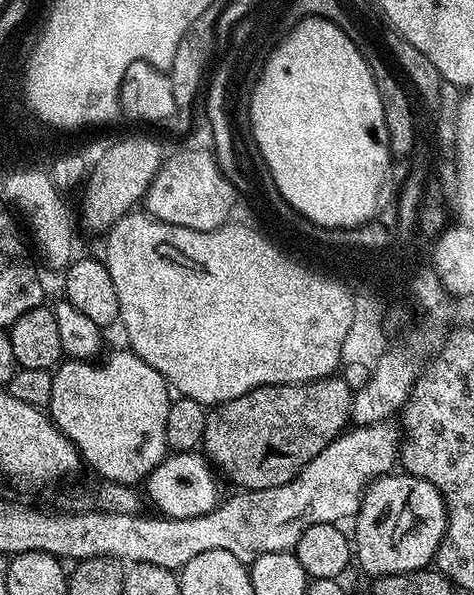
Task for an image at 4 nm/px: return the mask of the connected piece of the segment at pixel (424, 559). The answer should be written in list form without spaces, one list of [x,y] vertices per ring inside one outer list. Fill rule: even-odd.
[[[405,473],[382,475],[366,486],[358,514],[352,520],[352,526],[354,526],[354,535],[352,531],[353,558],[370,574],[370,577],[429,568],[435,562],[438,546],[446,532],[447,522],[446,502],[442,500],[442,494],[436,489],[436,485]]]

